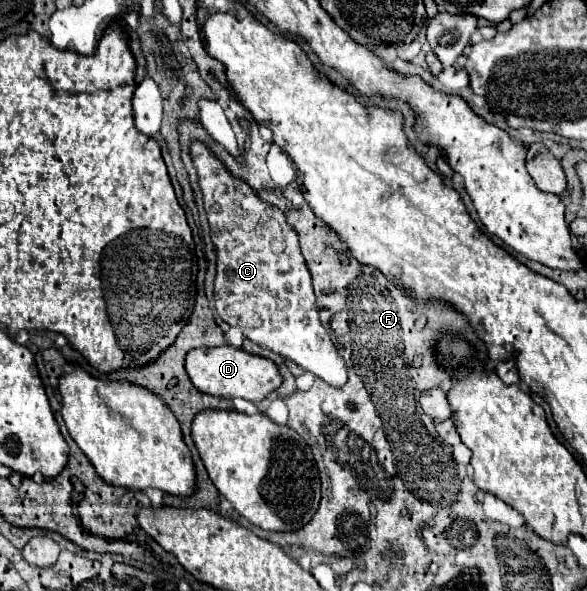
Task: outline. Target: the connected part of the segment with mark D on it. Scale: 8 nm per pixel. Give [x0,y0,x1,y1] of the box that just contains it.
[185,346,281,402]

